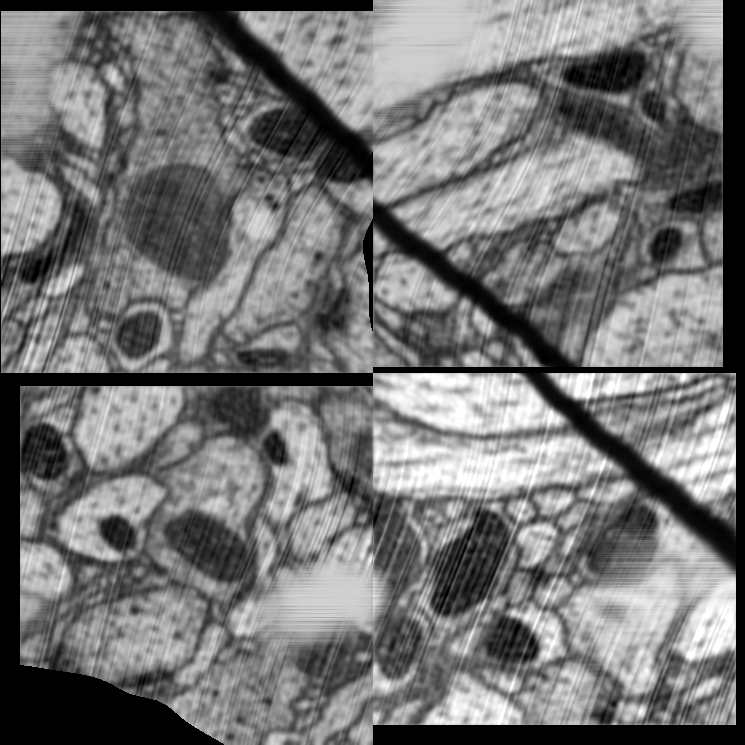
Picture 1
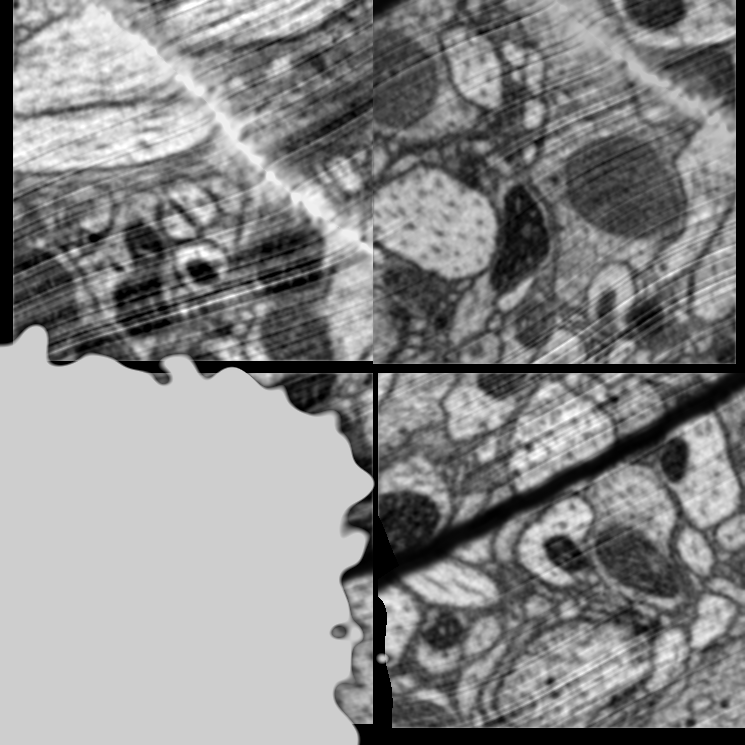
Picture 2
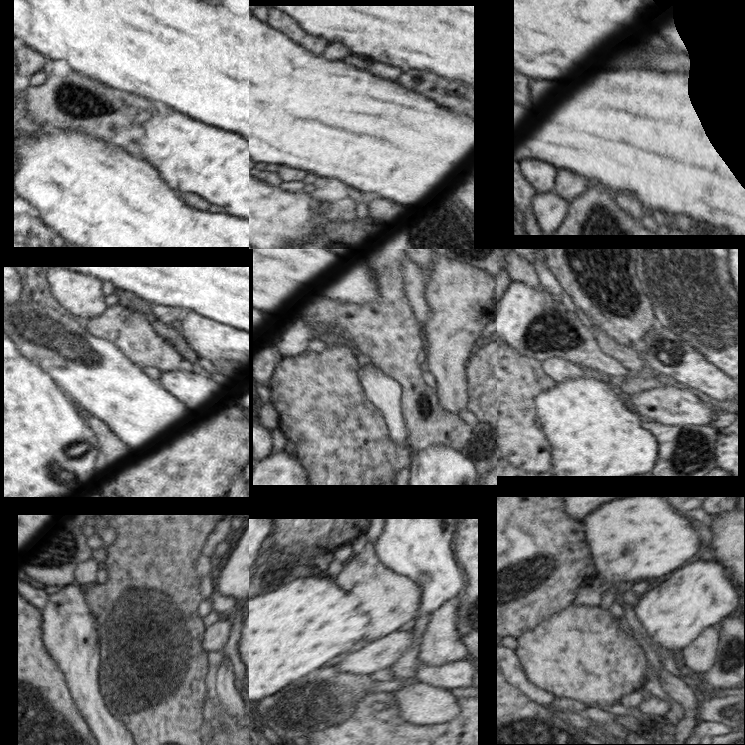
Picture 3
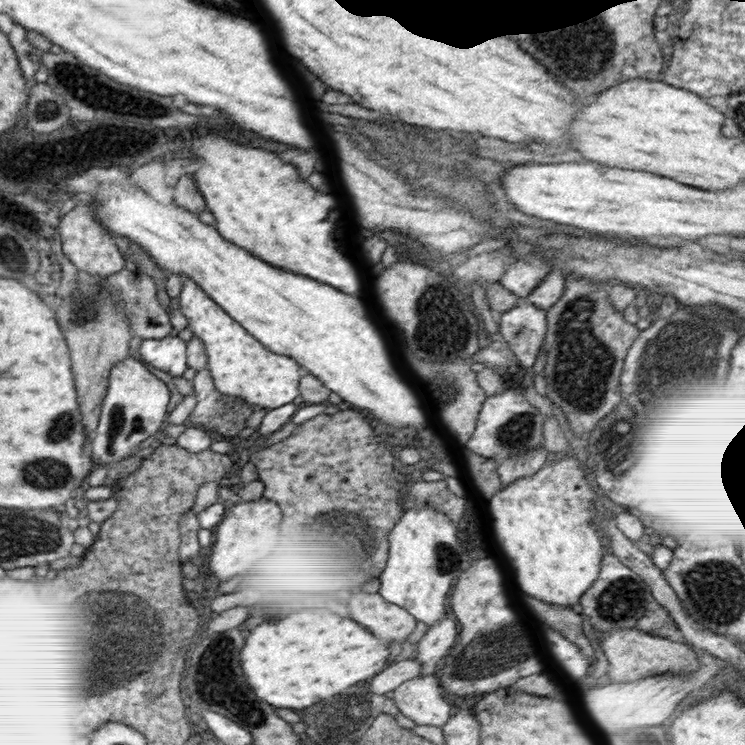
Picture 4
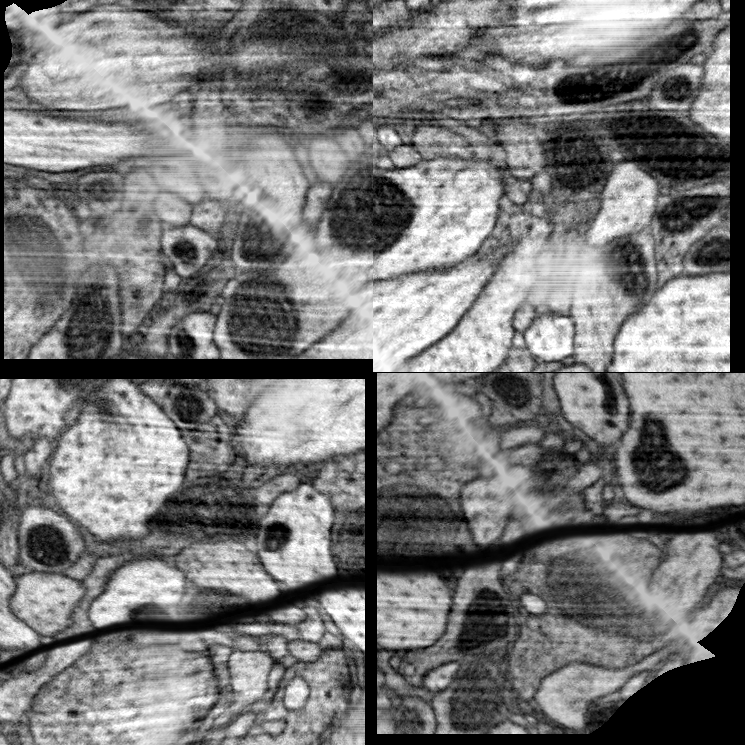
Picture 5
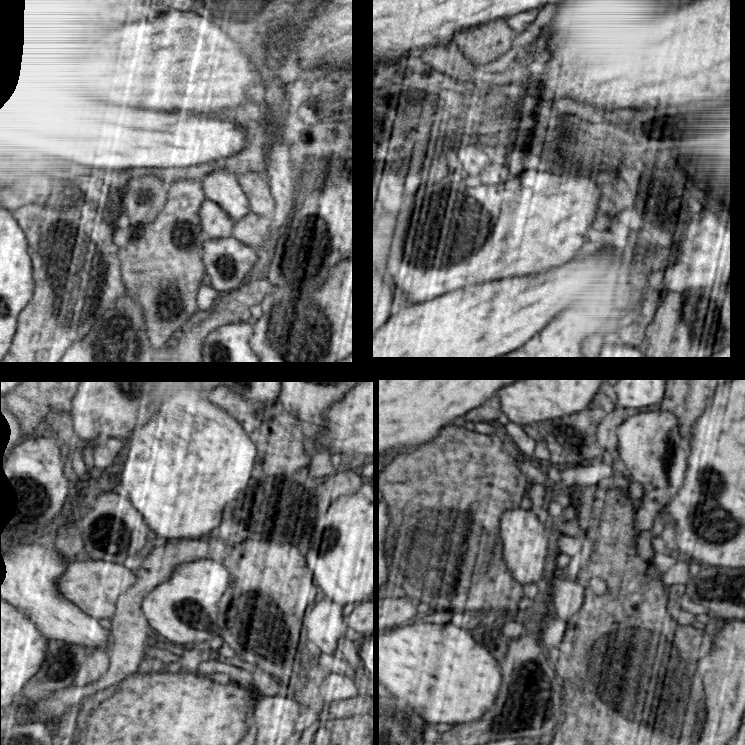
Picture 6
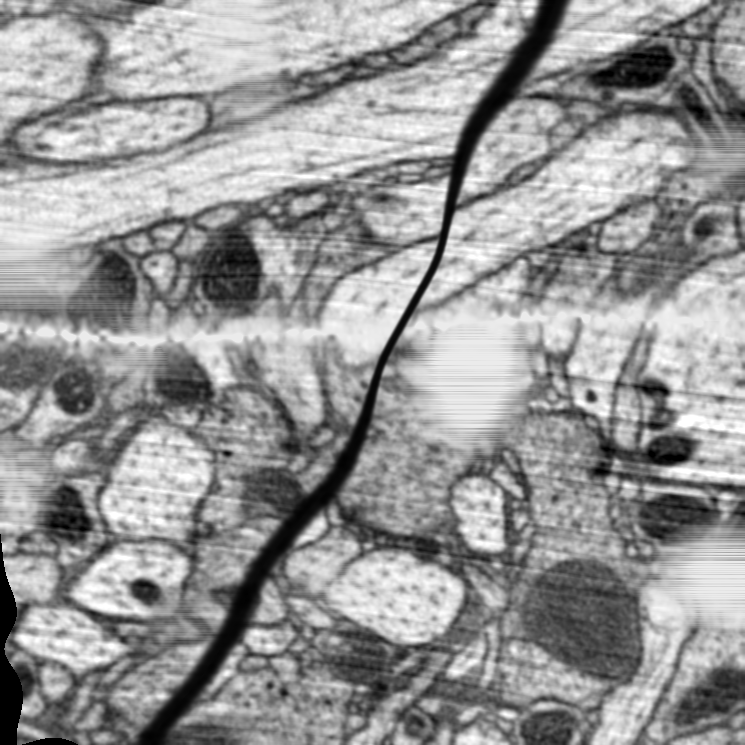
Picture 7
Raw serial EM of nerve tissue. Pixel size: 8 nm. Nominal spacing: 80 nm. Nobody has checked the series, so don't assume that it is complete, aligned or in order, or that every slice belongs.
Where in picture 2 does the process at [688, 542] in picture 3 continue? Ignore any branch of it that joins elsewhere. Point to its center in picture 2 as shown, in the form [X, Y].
[558, 551]

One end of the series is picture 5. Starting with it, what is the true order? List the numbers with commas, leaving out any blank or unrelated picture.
5, 6, 2, 4, 1, 7, 3

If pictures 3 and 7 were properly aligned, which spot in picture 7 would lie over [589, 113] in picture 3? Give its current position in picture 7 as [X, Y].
[109, 191]

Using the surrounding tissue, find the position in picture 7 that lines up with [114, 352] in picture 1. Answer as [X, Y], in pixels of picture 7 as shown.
[524, 744]

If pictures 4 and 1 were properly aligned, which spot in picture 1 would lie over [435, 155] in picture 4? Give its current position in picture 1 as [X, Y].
[626, 421]

